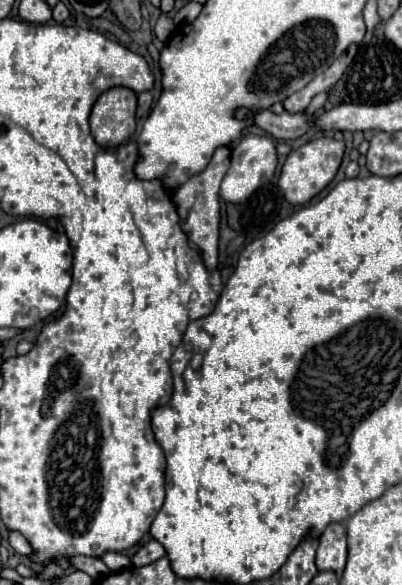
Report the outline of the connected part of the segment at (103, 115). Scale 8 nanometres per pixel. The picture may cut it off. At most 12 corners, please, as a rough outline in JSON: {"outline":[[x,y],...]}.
{"outline":[[110,88],[94,104],[98,146],[116,148],[136,130],[136,94]]}

